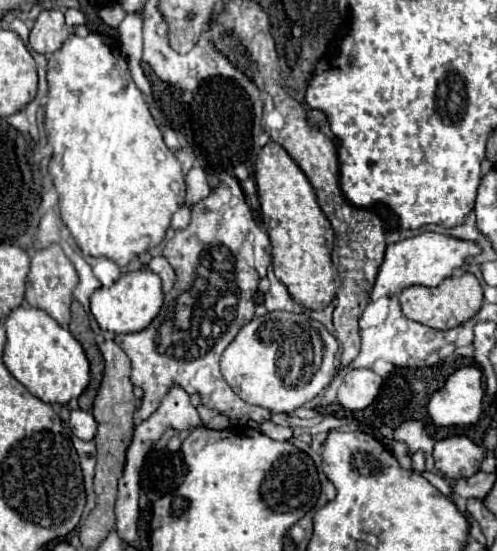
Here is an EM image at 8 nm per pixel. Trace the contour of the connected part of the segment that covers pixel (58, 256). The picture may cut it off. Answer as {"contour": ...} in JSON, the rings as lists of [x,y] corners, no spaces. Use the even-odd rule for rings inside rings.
{"contour":[[[52,244],[50,248],[32,254],[32,264],[26,282],[26,302],[32,308],[48,312],[48,316],[52,316],[60,326],[66,326],[70,322],[70,304],[76,284],[78,284],[78,272],[58,244]]]}

